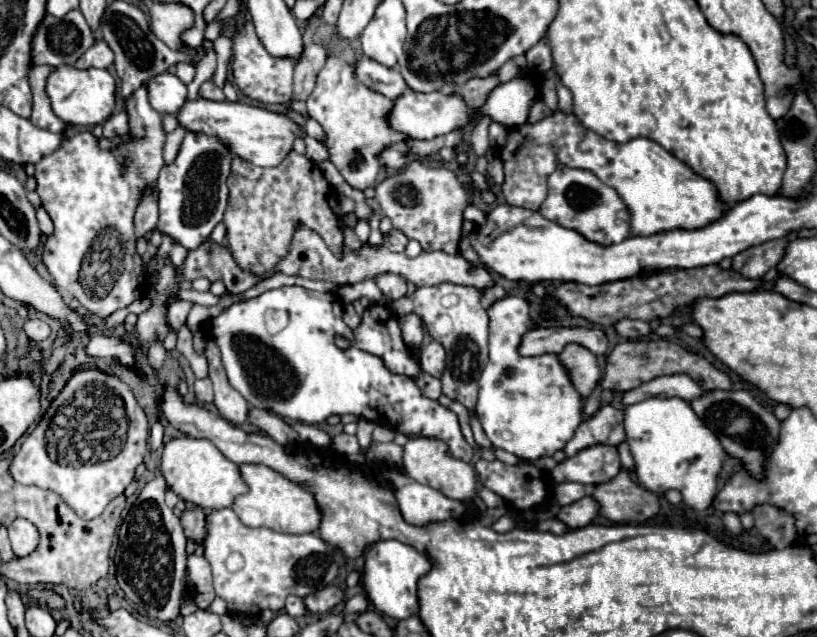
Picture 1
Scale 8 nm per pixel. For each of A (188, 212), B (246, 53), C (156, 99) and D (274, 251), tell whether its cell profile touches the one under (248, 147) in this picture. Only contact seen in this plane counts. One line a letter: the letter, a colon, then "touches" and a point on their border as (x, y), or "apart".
A: touches (217, 136)
B: touches (258, 103)
C: touches (182, 106)
D: touches (261, 165)

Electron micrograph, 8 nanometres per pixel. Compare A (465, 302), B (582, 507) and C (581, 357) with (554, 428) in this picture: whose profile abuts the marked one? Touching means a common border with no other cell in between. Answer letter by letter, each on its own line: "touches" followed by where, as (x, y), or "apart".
A: touches (487, 357)
B: apart
C: touches (570, 377)

